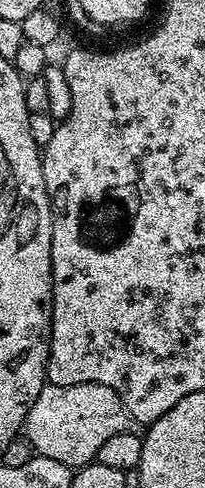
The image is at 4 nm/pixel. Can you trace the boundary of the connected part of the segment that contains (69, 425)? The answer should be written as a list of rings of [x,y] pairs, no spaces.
[[[46,383],[41,394],[37,394],[37,402],[33,402],[29,410],[25,435],[38,455],[53,458],[53,462],[61,462],[69,469],[78,470],[94,461],[97,450],[101,450],[108,438],[132,431],[132,428],[131,415],[109,386],[78,384],[66,388]]]

